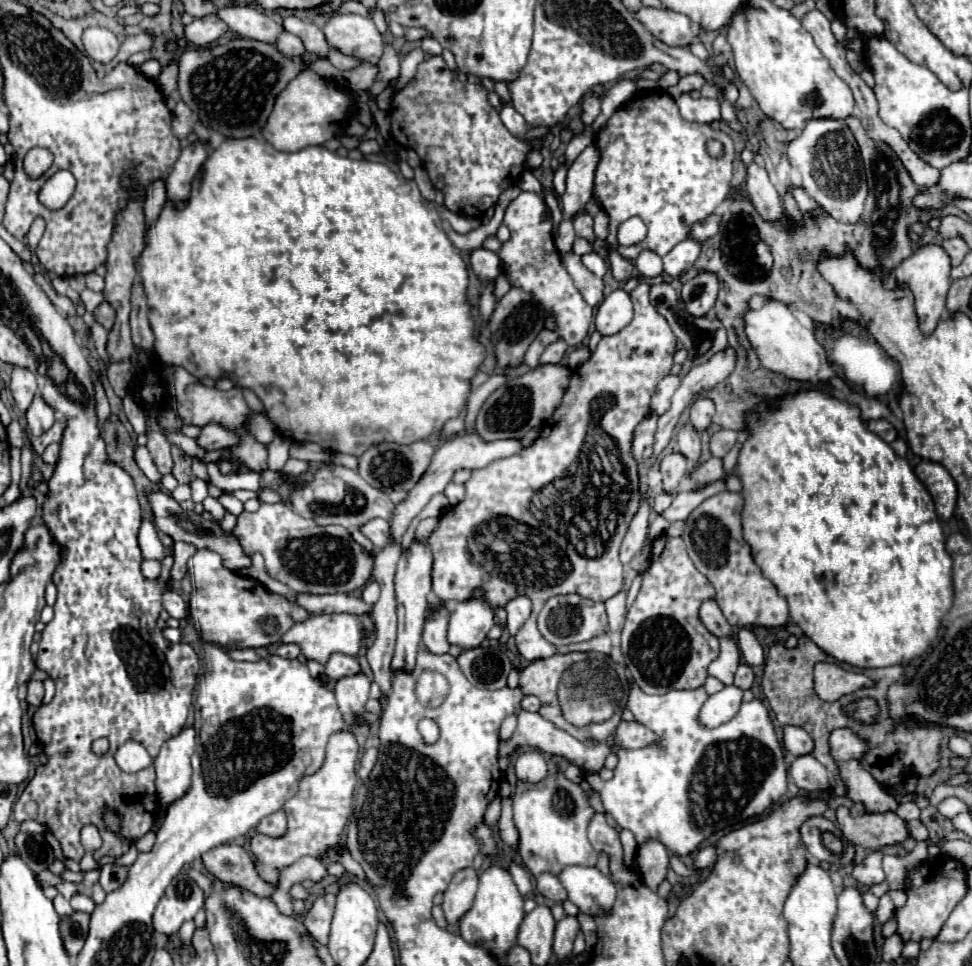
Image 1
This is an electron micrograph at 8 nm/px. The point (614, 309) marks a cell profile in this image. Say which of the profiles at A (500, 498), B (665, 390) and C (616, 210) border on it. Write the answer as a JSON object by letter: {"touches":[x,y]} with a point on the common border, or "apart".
{"A":{"touches":[629,323]},"B":"apart","C":"apart"}

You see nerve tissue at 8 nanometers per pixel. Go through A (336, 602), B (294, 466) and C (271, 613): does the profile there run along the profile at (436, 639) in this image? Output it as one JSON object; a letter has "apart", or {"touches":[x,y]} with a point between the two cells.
{"A":"apart","B":"apart","C":"apart"}

